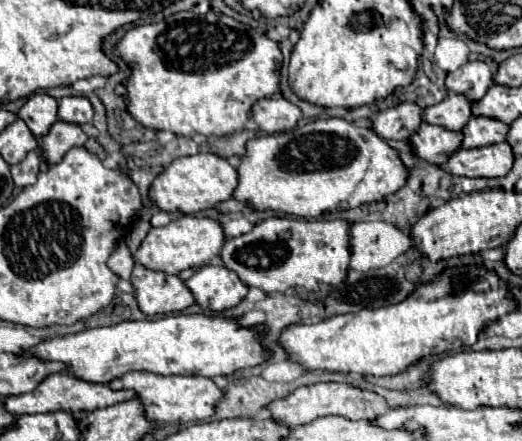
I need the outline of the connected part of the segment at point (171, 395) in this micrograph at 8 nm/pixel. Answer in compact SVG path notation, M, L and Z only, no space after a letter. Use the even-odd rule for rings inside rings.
M128 372L108 382L112 390L134 390L144 406L144 416L156 424L208 420L214 414L214 404L222 398L222 390L204 376L158 376L150 372Z

